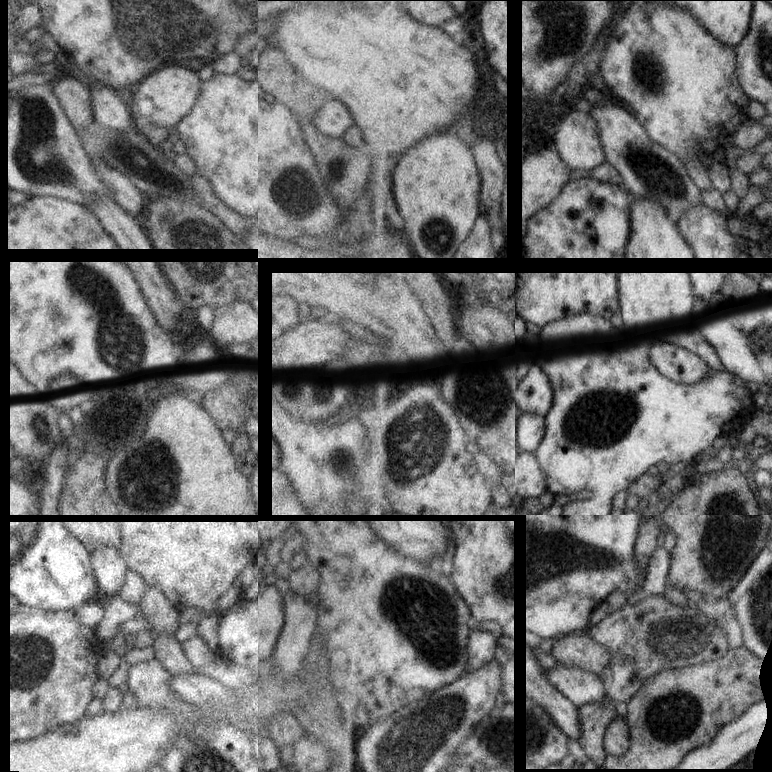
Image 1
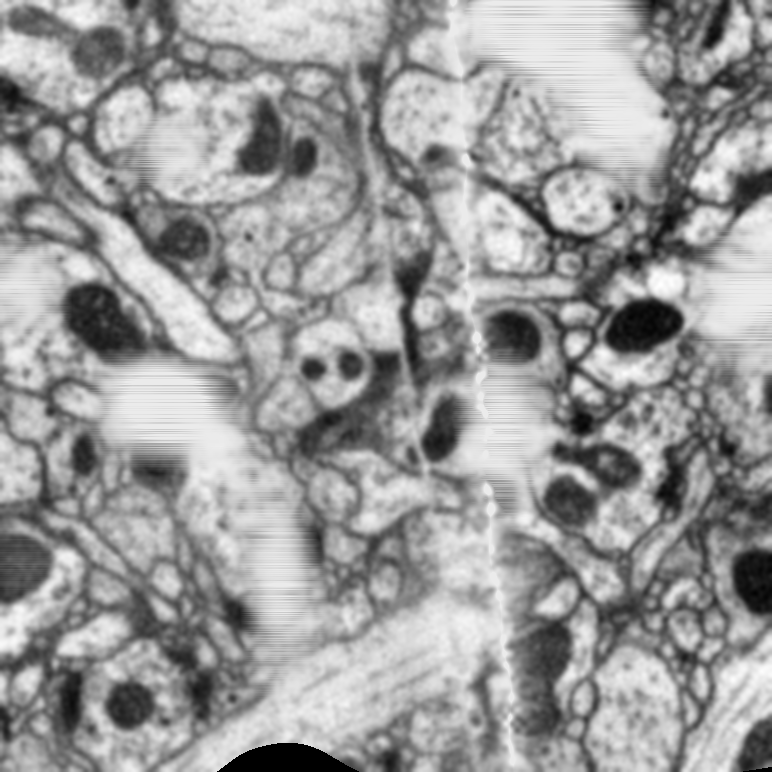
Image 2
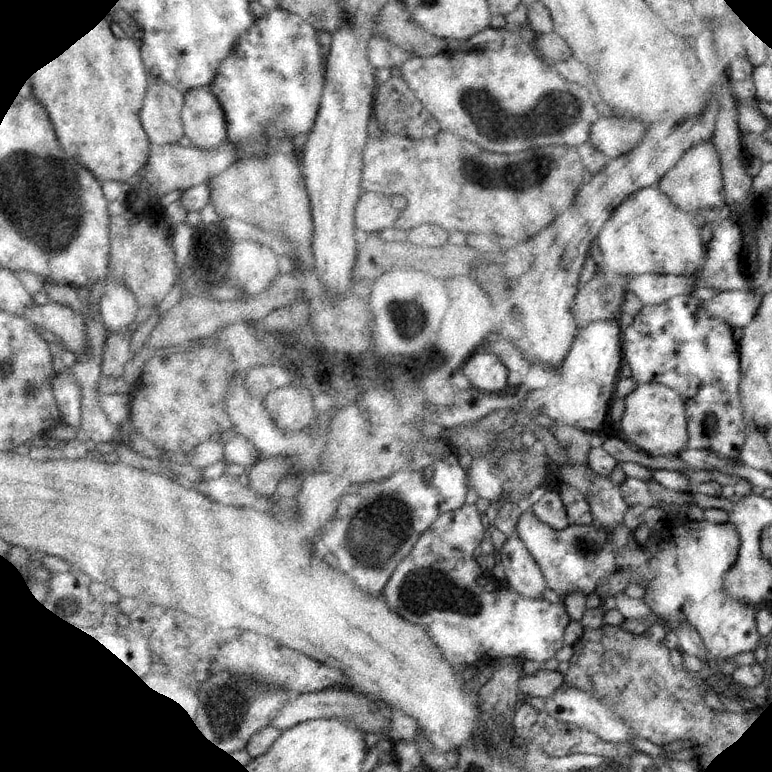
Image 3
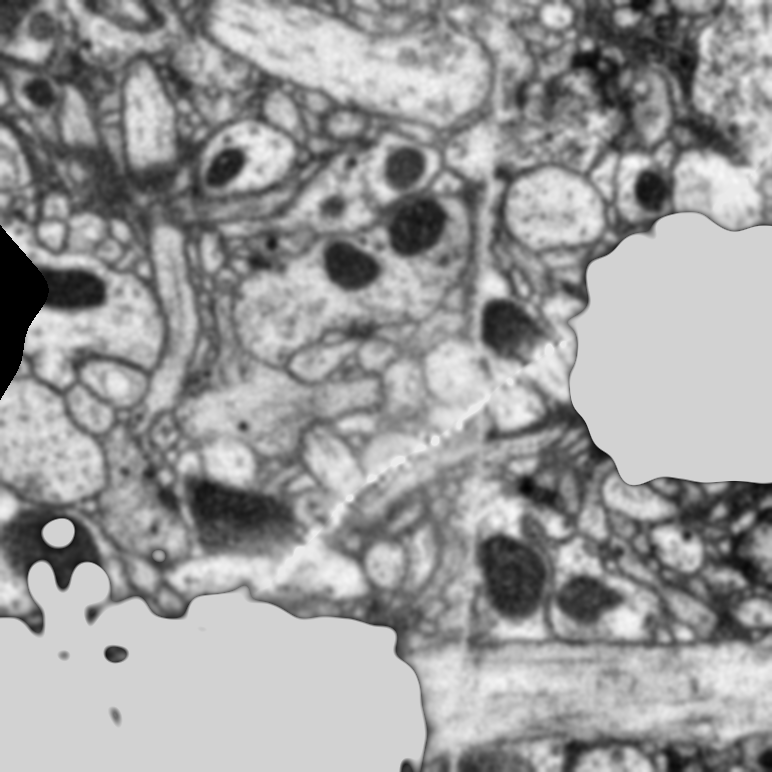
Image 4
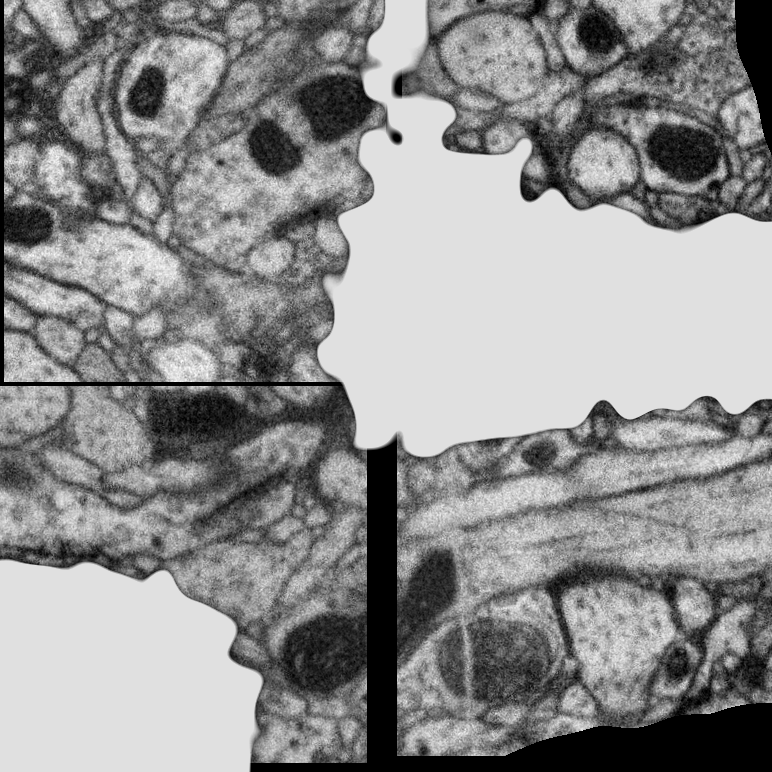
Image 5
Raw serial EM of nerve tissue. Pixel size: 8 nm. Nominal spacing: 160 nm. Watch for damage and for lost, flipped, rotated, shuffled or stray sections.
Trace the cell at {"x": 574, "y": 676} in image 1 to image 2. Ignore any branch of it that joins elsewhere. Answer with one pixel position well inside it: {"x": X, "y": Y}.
{"x": 687, "y": 591}

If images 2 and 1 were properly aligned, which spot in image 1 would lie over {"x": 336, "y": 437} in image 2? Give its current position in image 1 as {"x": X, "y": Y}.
{"x": 298, "y": 449}

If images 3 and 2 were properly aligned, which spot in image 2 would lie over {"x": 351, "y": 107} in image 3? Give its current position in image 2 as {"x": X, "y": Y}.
{"x": 137, "y": 262}

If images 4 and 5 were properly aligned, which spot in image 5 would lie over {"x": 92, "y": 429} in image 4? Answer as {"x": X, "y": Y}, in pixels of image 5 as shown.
{"x": 60, "y": 360}

